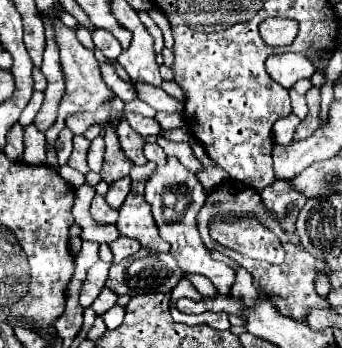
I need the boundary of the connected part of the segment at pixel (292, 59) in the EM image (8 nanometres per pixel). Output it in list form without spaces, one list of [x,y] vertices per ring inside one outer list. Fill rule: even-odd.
[[[277,54],[267,58],[269,76],[283,88],[291,88],[301,78],[311,78],[315,68],[303,54]]]

